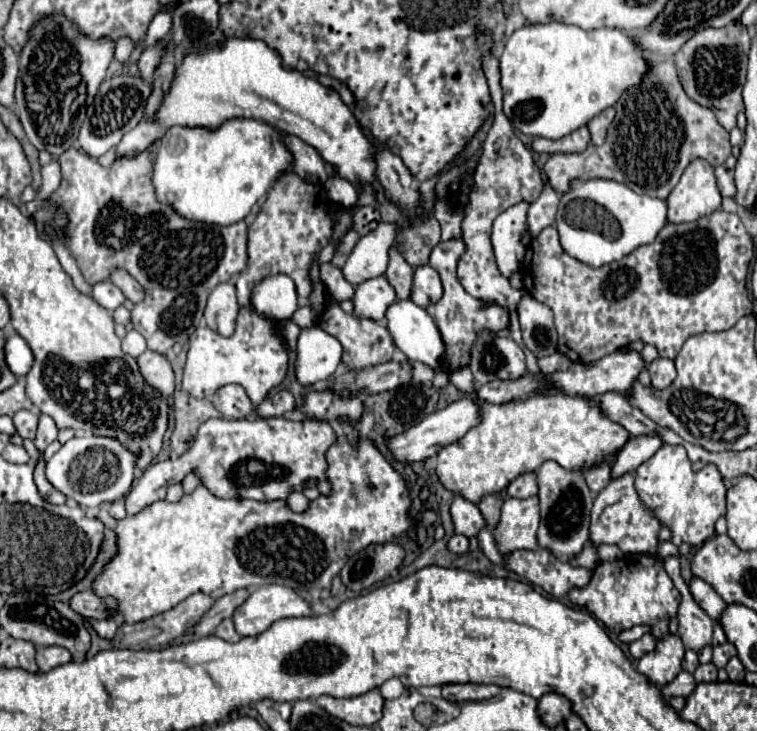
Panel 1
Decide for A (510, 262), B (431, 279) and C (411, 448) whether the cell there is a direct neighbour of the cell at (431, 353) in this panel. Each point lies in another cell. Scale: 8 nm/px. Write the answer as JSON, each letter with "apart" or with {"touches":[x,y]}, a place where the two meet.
{"A":"apart","B":{"touches":[418,305]},"C":"apart"}

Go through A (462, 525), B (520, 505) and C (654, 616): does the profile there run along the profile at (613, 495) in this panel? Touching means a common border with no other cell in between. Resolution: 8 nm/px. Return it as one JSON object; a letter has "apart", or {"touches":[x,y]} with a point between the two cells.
{"A":"apart","B":"apart","C":{"touches":[640,553]}}

